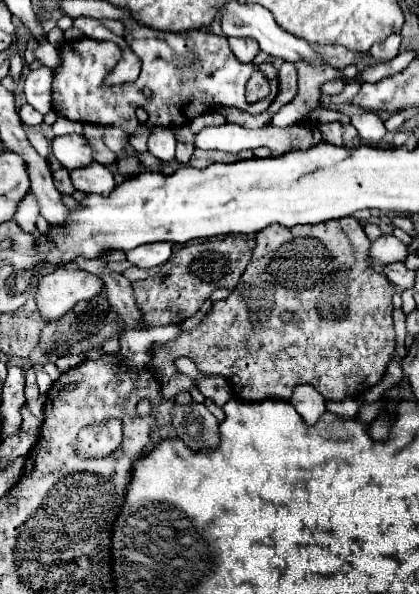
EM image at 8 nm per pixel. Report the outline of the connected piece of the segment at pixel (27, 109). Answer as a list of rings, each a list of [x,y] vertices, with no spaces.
[[[26,103],[26,105],[22,105],[22,109],[20,109],[20,119],[22,119],[24,125],[40,125],[40,123],[44,121],[44,115],[38,113],[34,107],[30,107],[30,105]]]

